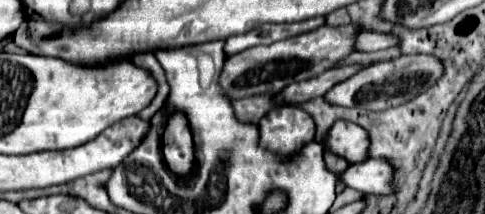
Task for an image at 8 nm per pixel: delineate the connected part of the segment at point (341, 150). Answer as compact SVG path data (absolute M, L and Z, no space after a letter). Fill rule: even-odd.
M335 122L333 128L327 134L329 150L343 156L349 164L367 160L367 148L369 148L369 136L363 128L359 128L353 122Z

